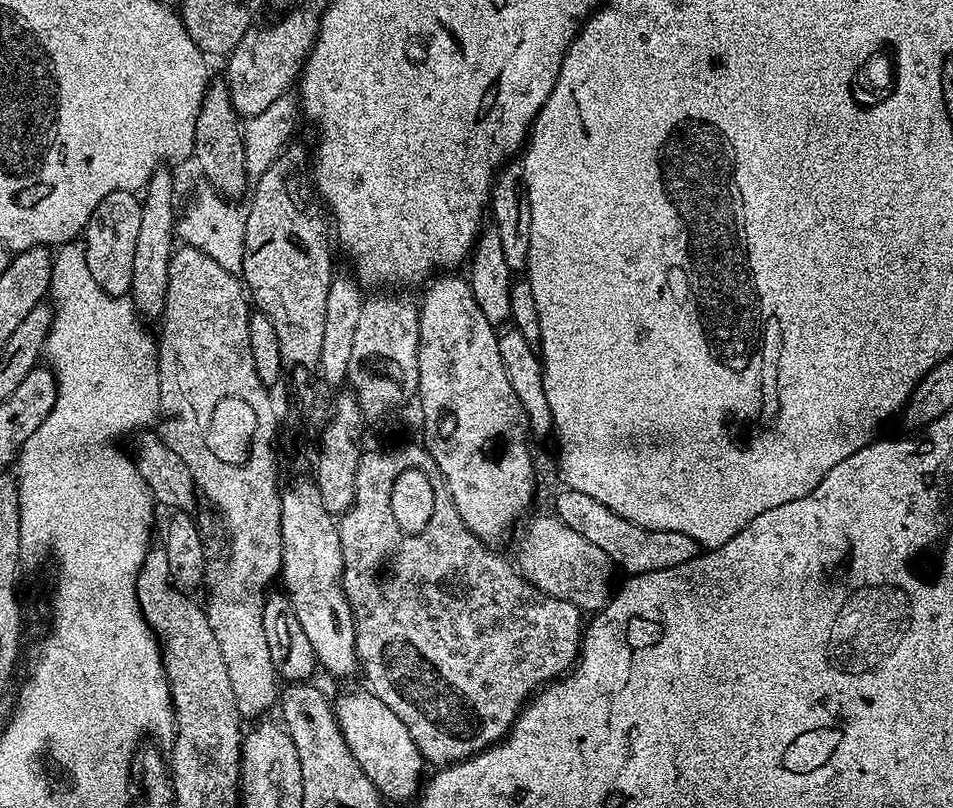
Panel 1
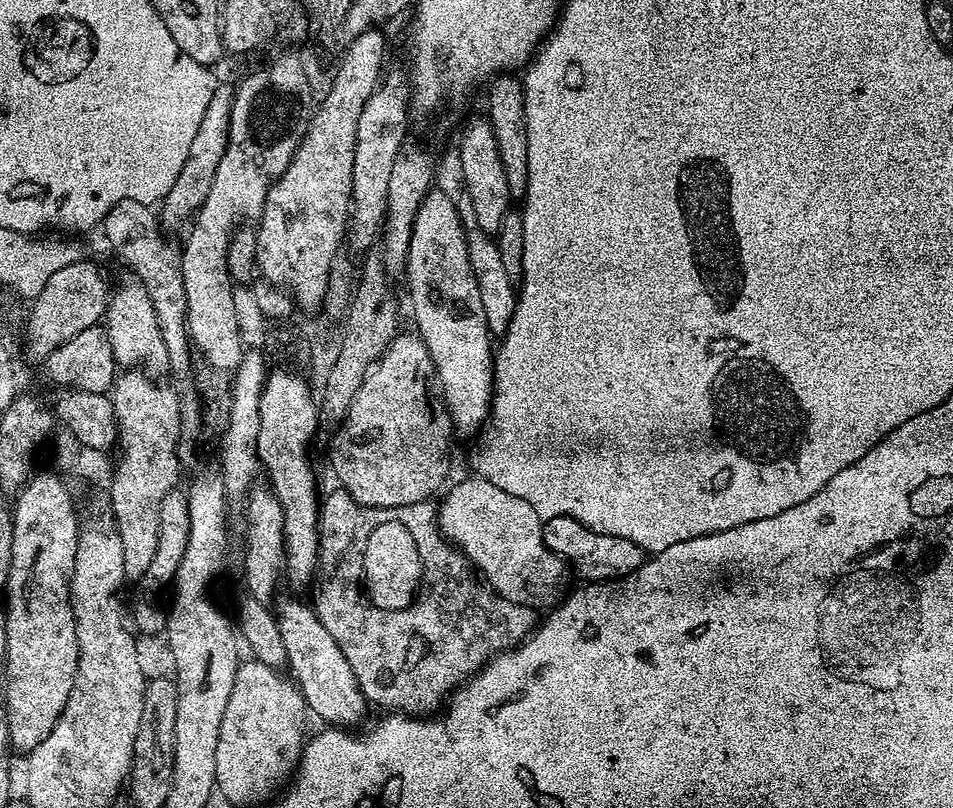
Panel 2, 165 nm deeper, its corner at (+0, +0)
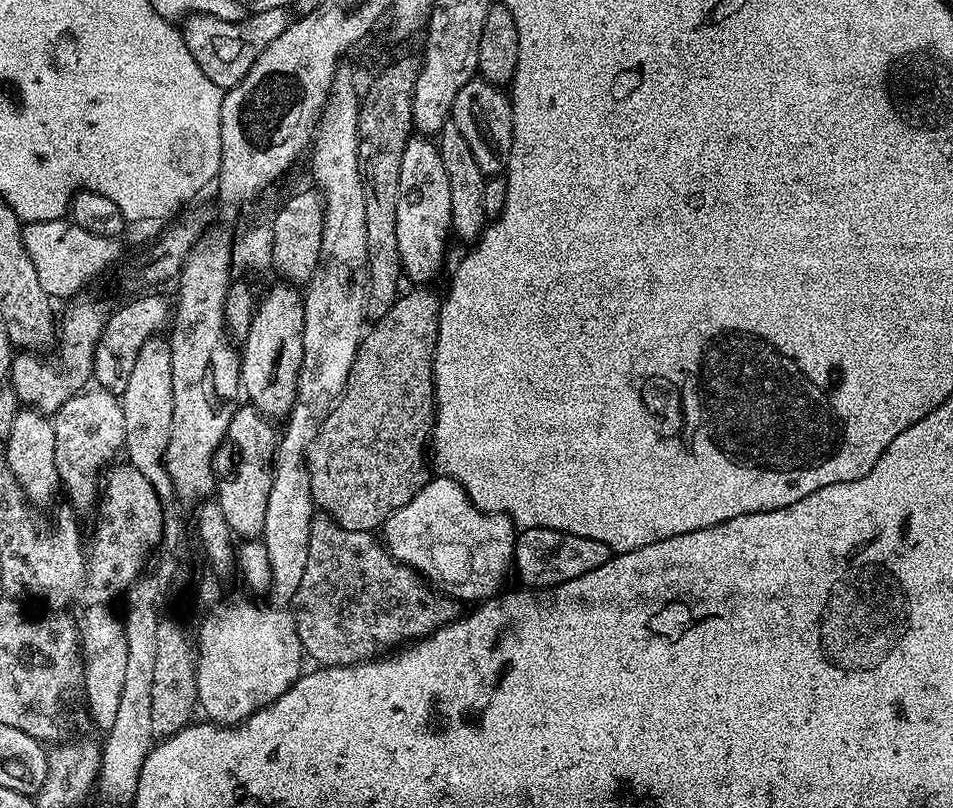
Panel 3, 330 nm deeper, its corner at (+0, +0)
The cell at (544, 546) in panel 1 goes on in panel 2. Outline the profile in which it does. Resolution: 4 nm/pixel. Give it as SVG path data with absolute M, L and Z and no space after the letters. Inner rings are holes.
M475 474L469 476L469 480L460 480L443 493L444 501L438 504L440 535L464 553L497 596L527 608L555 608L564 584L566 562L546 546L544 525L534 514L534 506L506 494L506 490L498 490L494 482Z

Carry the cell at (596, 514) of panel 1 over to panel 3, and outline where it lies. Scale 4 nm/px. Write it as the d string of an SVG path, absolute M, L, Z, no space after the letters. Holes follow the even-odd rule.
M525 528L516 537L512 562L523 587L549 588L570 582L570 578L582 578L582 574L590 574L590 570L598 570L598 566L611 560L613 555L611 548L602 542L594 542L594 538L582 538L578 534L549 528Z

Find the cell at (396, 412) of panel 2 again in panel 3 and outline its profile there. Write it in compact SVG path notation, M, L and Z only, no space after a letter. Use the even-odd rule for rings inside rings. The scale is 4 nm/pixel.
M412 286L409 289L409 292L401 291L397 295L396 301L390 306L390 310L383 312L377 319L380 321L373 328L371 325L365 331L360 347L356 349L354 366L350 366L350 374L344 387L344 393L341 394L340 401L330 410L326 422L322 422L314 442L310 442L308 477L310 478L312 503L329 520L333 520L335 524L351 532L372 532L379 529L388 517L396 513L402 506L406 506L406 502L410 502L410 498L414 498L414 494L418 494L418 490L422 490L430 479L430 464L426 459L426 449L430 444L432 425L436 422L436 391L432 381L432 356L436 353L436 334L438 332L441 297L435 296L430 290L431 287L428 286Z

